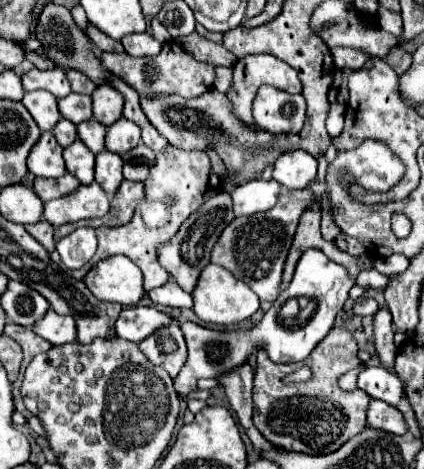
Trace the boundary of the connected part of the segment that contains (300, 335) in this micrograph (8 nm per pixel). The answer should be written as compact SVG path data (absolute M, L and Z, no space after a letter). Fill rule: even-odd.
M308 248L296 264L294 278L282 296L272 304L264 318L252 328L214 330L194 322L184 322L182 332L188 344L188 362L174 378L174 388L180 396L188 396L198 390L198 380L218 378L224 372L232 372L248 362L254 350L264 350L272 362L302 362L310 356L316 344L334 326L336 314L348 300L348 290L354 280L348 278L344 266L332 262L322 250Z

